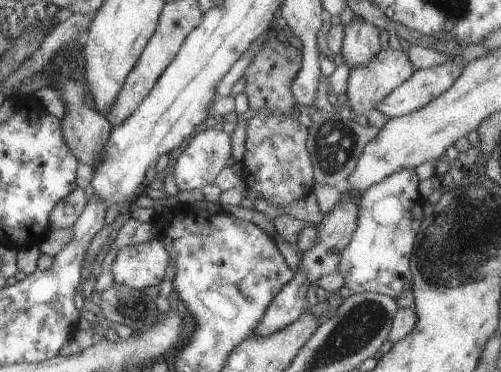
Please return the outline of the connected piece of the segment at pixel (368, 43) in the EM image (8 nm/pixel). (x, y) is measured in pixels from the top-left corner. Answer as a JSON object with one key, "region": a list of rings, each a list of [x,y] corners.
{"region":[[[353,16],[348,25],[343,26],[343,42],[340,48],[340,52],[345,59],[344,64],[348,67],[353,68],[357,65],[365,64],[370,61],[380,51],[380,37],[379,29],[370,22],[365,21],[360,16]]]}

